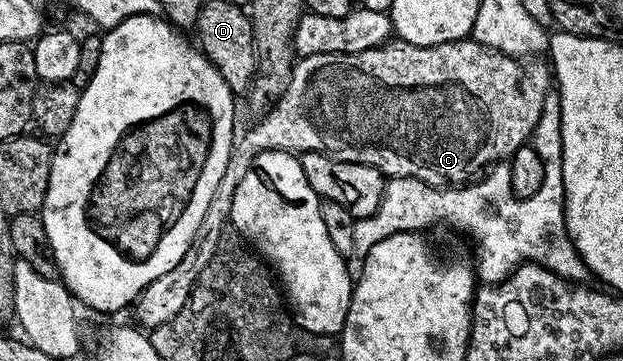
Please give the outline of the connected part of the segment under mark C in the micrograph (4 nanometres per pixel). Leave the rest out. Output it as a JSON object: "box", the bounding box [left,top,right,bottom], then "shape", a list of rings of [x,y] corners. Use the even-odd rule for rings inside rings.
{"box":[135,39,553,331],"shape":[[[391,39],[356,53],[318,53],[299,57],[298,67],[292,69],[285,91],[274,98],[270,108],[260,116],[264,117],[256,123],[255,130],[244,137],[242,134],[232,144],[225,175],[221,175],[221,183],[217,183],[217,191],[213,191],[213,199],[209,199],[209,211],[205,211],[205,219],[201,227],[197,227],[197,235],[193,235],[189,251],[181,255],[181,263],[177,263],[173,271],[161,275],[161,279],[153,279],[138,298],[139,307],[135,311],[139,316],[138,324],[147,331],[156,329],[169,323],[169,319],[185,307],[195,280],[208,266],[217,248],[218,236],[229,225],[235,188],[237,183],[241,183],[256,153],[265,149],[283,149],[296,155],[326,153],[340,161],[365,163],[382,171],[387,179],[412,177],[436,187],[462,187],[490,170],[494,161],[506,162],[522,145],[530,142],[537,119],[541,117],[545,95],[553,89],[553,70],[546,60],[541,60],[522,61],[472,39],[433,47]]]}

